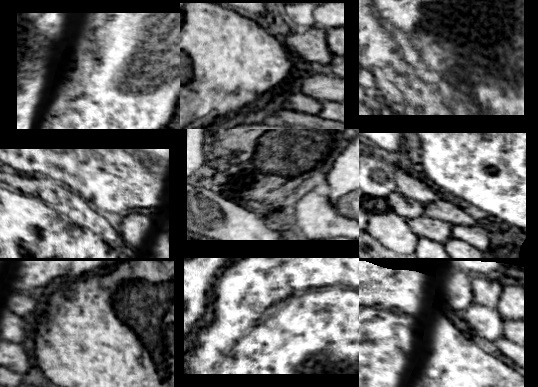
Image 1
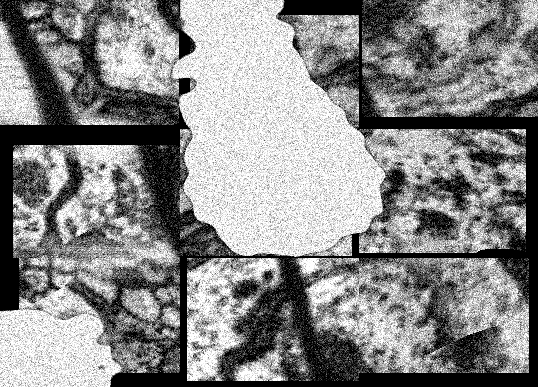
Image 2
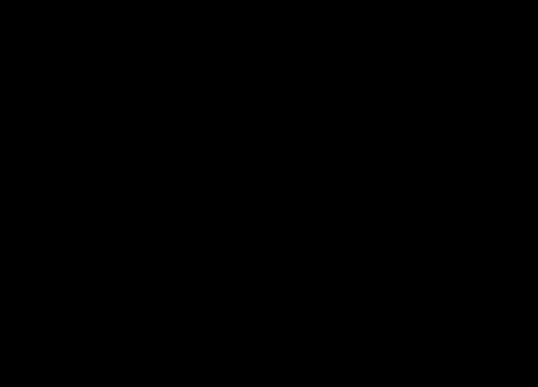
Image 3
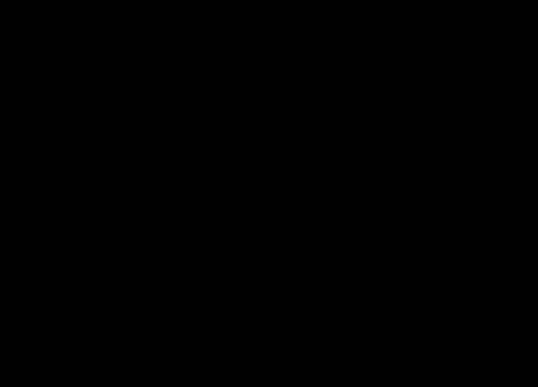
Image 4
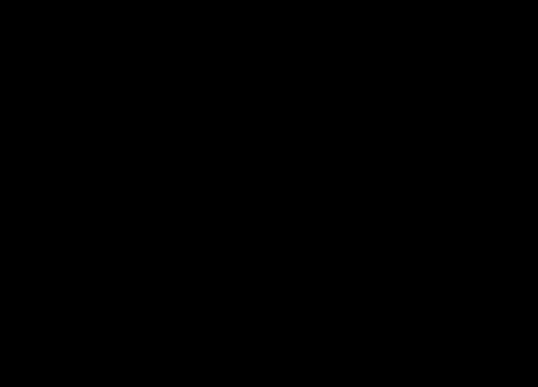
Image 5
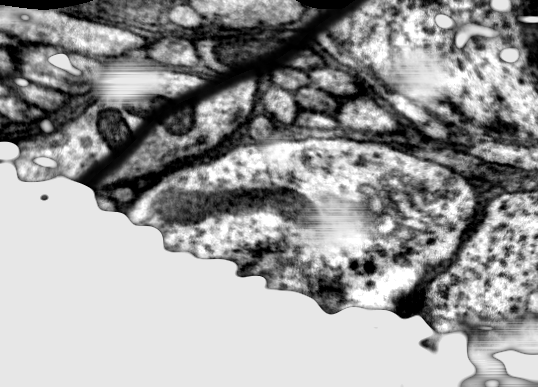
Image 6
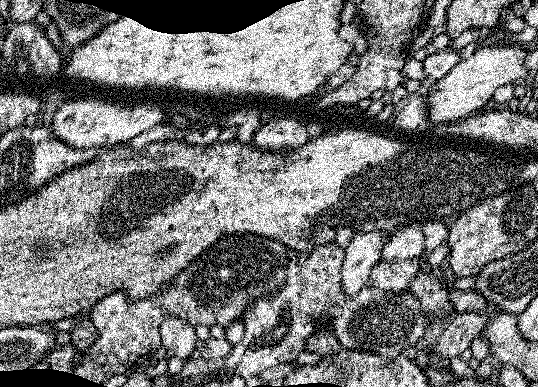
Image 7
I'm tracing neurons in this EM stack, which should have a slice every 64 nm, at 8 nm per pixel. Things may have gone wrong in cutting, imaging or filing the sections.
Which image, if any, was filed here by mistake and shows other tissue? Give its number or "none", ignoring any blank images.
7

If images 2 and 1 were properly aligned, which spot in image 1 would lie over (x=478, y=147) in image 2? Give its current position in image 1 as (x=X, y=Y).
(x=57, y=212)

